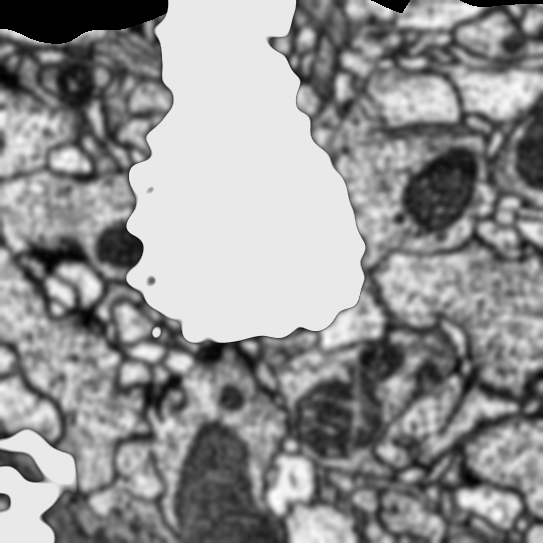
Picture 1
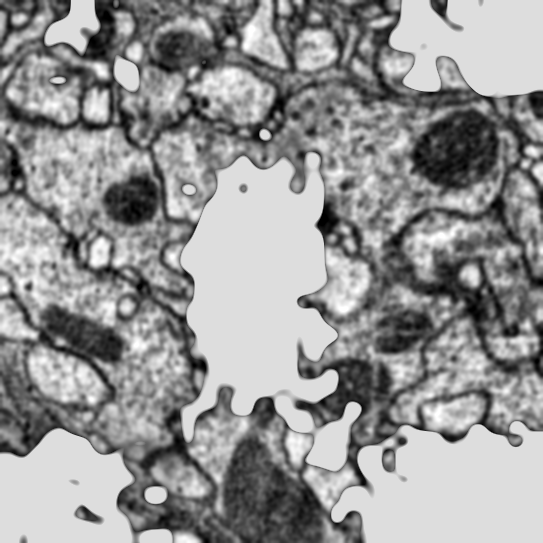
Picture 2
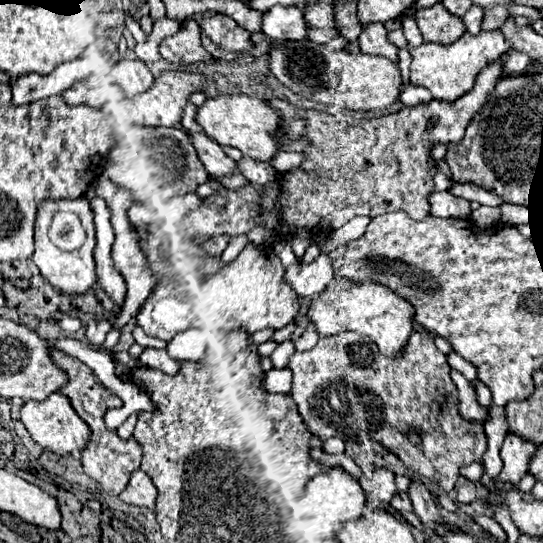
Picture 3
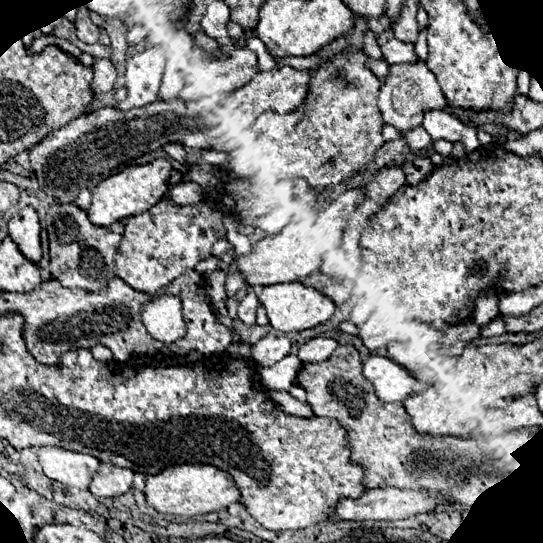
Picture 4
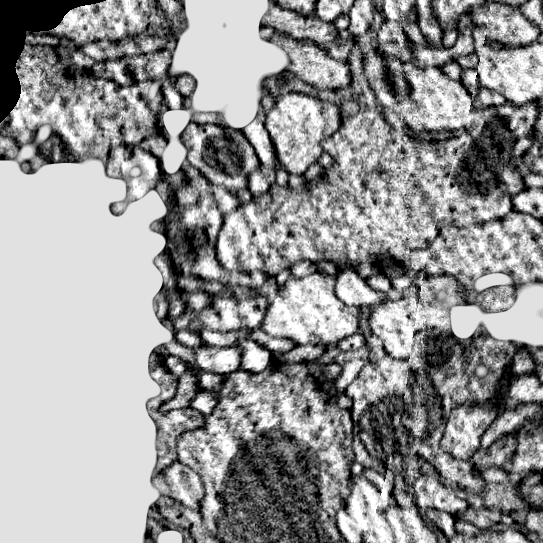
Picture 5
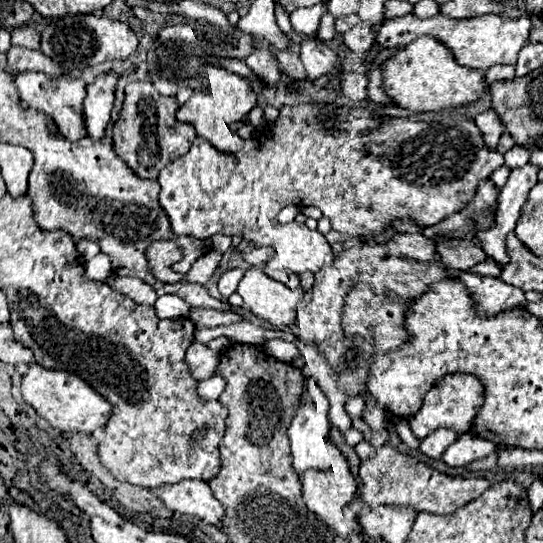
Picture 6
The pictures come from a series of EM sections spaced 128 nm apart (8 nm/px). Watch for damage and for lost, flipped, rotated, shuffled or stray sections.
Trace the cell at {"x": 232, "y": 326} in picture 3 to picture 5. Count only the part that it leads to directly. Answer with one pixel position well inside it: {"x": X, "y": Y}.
{"x": 306, "y": 309}

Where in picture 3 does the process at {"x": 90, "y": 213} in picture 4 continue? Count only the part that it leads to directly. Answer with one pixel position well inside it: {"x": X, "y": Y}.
{"x": 241, "y": 123}

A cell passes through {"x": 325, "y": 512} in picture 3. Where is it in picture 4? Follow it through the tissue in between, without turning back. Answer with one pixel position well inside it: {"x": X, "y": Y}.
{"x": 392, "y": 383}

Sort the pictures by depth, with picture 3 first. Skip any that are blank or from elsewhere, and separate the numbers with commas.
3, 5, 1, 2, 6, 4

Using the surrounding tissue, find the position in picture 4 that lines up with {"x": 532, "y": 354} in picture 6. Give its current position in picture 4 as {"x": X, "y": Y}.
{"x": 530, "y": 189}

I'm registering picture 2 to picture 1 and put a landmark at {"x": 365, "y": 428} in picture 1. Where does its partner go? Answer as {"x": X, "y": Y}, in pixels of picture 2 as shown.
{"x": 386, "y": 396}

